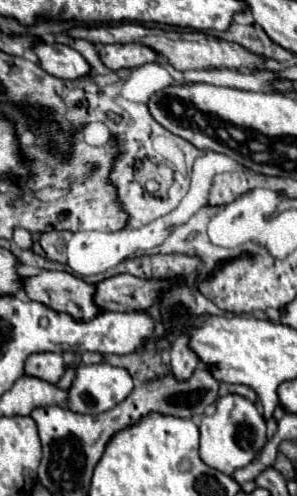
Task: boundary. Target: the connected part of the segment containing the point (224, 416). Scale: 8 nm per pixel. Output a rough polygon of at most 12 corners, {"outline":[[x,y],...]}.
{"outline":[[221,396],[203,416],[201,460],[225,474],[267,442],[255,402]]}

